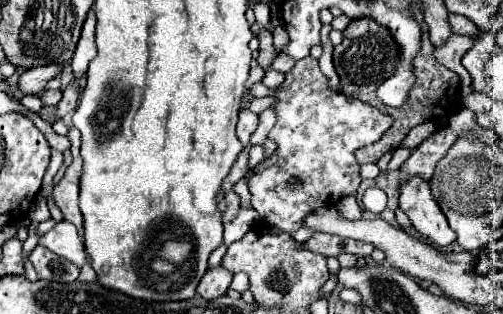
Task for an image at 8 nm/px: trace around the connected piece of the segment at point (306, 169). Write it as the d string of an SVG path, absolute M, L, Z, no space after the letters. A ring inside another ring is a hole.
M313 56L299 60L285 74L283 84L273 92L273 96L277 98L277 102L273 104L277 122L267 134L267 138L271 138L277 144L275 150L277 162L249 180L249 192L251 192L251 206L259 212L259 216L265 222L275 224L283 232L291 234L297 228L301 228L301 222L309 212L321 206L335 206L341 198L357 194L361 176L359 176L359 164L355 160L355 150L381 140L381 136L389 130L389 126L393 126L393 118L389 114L383 114L379 108L371 104L347 98L345 94L331 90L329 80L323 76Z

